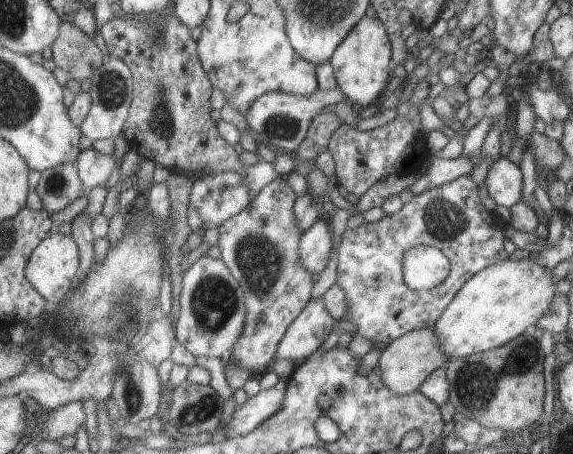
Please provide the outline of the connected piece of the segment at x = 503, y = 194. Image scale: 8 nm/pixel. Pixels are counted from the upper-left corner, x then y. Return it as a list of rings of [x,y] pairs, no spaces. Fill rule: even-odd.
[[[508,157],[496,159],[485,178],[489,195],[497,205],[508,207],[522,200],[522,172],[520,165]]]

